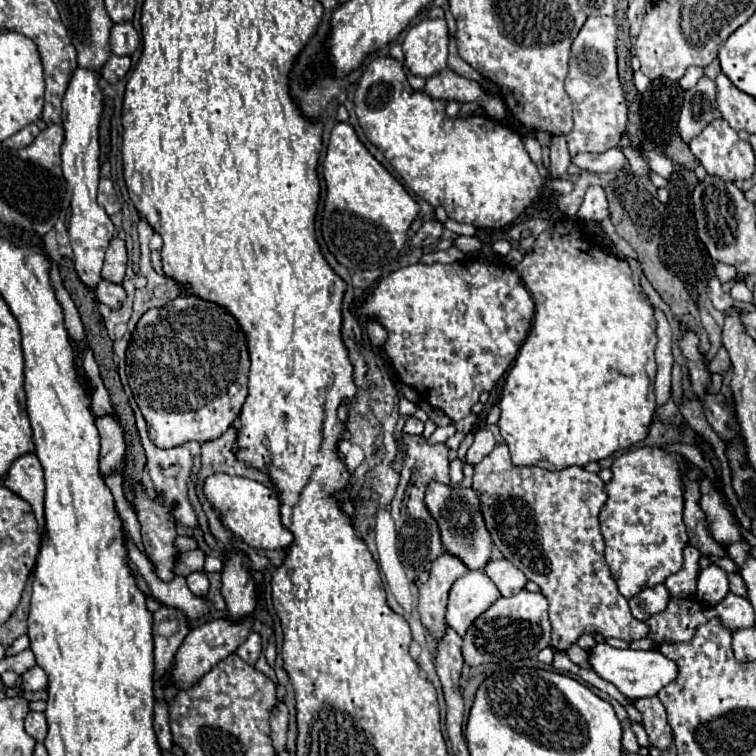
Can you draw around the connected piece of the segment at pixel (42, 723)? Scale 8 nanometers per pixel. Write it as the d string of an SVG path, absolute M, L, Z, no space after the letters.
M28 711L26 719L24 719L24 729L28 735L32 735L38 743L44 741L48 725L46 725L46 717L44 713L36 713L36 711Z

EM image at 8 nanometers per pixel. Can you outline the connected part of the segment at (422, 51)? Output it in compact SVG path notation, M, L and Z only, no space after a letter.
M422 19L408 29L404 43L404 65L412 75L432 77L446 69L448 27L444 19Z

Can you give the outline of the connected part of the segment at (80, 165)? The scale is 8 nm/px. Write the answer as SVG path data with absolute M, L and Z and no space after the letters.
M78 67L62 99L62 125L64 125L62 171L72 191L72 201L70 201L72 217L70 217L68 233L74 249L76 273L92 289L102 279L100 269L104 263L104 251L114 237L114 223L110 221L108 213L96 203L98 181L100 181L100 147L98 147L100 113L102 113L102 91L98 87L98 73Z

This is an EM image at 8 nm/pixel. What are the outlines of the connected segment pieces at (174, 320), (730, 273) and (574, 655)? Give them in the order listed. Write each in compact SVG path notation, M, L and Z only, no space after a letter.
M180 295L176 297L174 301L170 301L168 305L164 307L158 307L158 309L150 309L146 311L134 333L132 333L132 339L128 343L128 351L126 351L126 375L128 375L128 383L130 383L130 389L134 393L134 399L146 419L146 425L148 425L148 433L150 433L150 439L156 447L178 447L178 445L184 445L188 441L212 441L212 439L218 439L222 433L226 433L226 429L232 425L232 421L236 419L236 415L240 413L244 401L246 401L246 383L248 383L248 367L250 367L250 355L248 355L248 345L246 345L246 335L242 333L242 329L238 329L238 321L234 321L234 317L230 317L230 313L226 313L226 309L222 309L220 305L214 305L212 301L202 301L200 297L194 297L194 295Z
M716 263L716 277L724 283L724 281L730 281L736 277L736 269L732 265L724 265L724 263Z
M573 644L568 651L566 651L570 660L581 667L589 668L590 664L588 663L588 657L586 652L581 649L577 644Z

